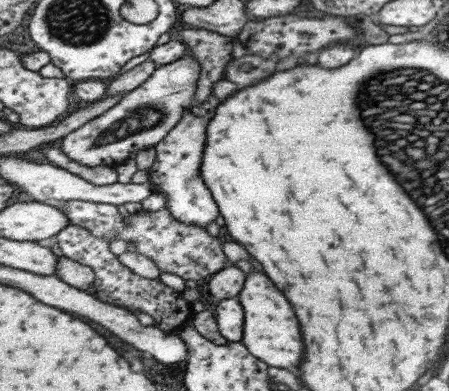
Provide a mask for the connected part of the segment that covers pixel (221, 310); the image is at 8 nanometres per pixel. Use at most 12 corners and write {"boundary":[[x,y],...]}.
{"boundary":[[236,296],[214,307],[220,335],[240,342],[243,309]]}

